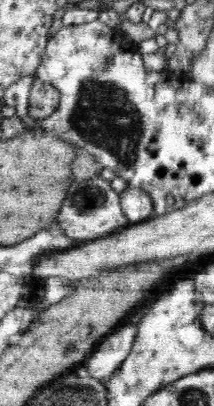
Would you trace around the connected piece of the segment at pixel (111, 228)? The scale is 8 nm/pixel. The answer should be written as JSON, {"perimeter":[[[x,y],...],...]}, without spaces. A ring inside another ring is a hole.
{"perimeter":[[[97,176],[82,183],[75,180],[69,186],[69,198],[63,202],[63,206],[59,210],[57,226],[69,238],[95,240],[95,238],[107,236],[131,224],[122,210],[119,193],[113,190],[110,182],[106,179]]]}

